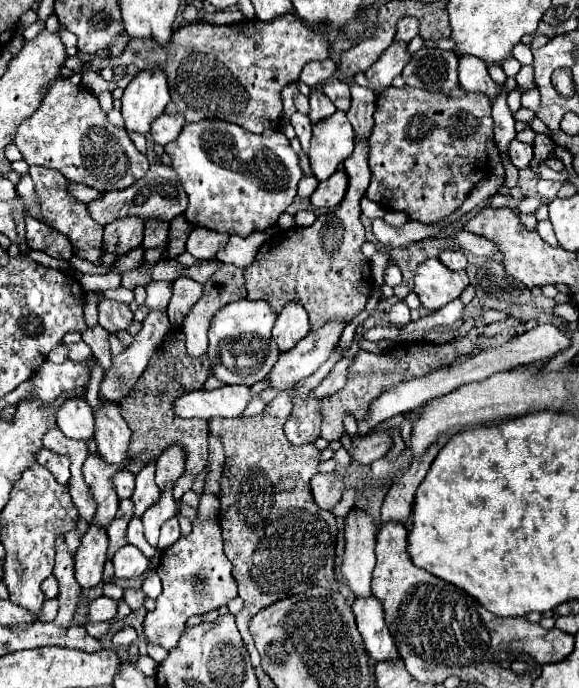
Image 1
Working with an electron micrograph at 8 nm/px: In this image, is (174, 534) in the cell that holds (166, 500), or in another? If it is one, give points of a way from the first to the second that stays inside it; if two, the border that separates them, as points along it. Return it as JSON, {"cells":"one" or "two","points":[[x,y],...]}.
{"cells":"two","points":[[157,548],[161,526],[164,523],[166,523],[168,519],[171,519],[172,517],[176,516]]}

